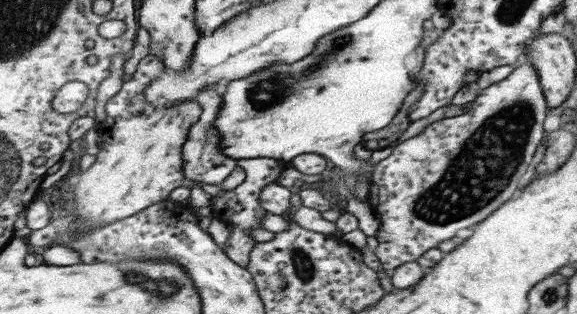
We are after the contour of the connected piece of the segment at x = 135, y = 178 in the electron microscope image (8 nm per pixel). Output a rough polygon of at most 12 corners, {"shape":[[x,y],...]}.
{"shape":[[149,53],[108,99],[101,151],[73,186],[74,231],[130,218],[183,185],[204,108],[162,108]]}

